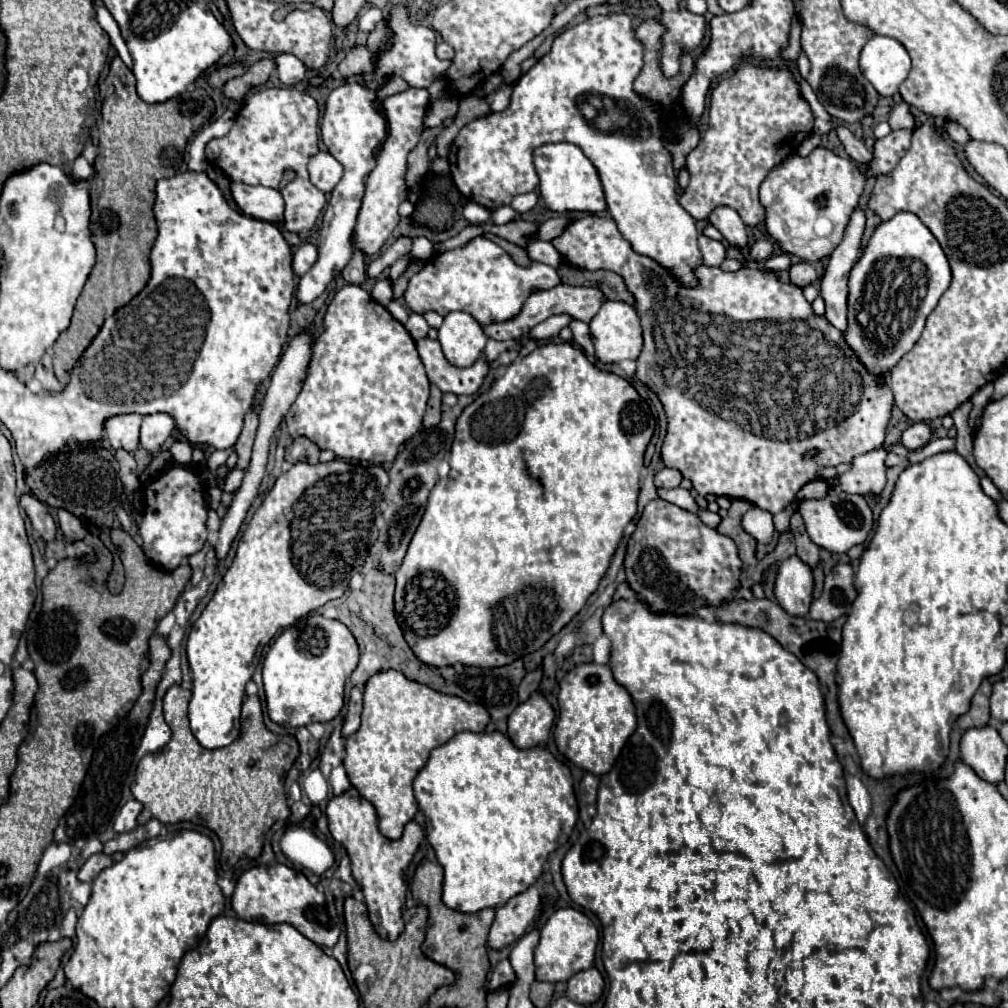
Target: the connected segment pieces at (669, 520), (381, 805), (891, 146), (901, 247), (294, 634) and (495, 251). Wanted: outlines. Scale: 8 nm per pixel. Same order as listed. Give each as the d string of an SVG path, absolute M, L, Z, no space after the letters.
M656 498L644 508L638 528L628 540L624 572L630 590L648 604L650 612L698 616L700 608L722 606L736 598L742 560L732 538L708 528L692 512Z
M382 670L366 682L362 726L358 732L354 732L346 738L344 768L348 772L352 786L376 808L378 828L386 838L390 838L390 840L400 838L404 824L414 818L414 814L418 810L418 802L412 792L412 780L418 774L418 770L426 764L430 750L448 742L460 730L482 732L486 728L488 720L490 720L490 716L482 704L472 704L458 696L442 694L426 684L406 678L398 670Z
M892 130L886 138L876 140L872 162L864 172L850 158L836 156L822 146L812 150L806 158L792 154L776 164L760 184L760 204L766 210L766 230L778 242L780 250L804 262L830 256L844 238L866 178L890 174L910 148L910 138L912 130Z
M898 212L876 226L848 280L846 344L872 376L890 374L918 342L928 314L950 286L952 274L944 250L912 212Z
M320 614L298 620L274 640L262 662L270 720L284 728L300 728L336 718L344 706L346 678L356 664L358 644L342 622L328 620Z
M476 236L466 246L446 250L442 254L434 254L424 264L424 268L408 280L408 308L416 314L426 314L426 312L436 310L440 316L446 316L448 312L454 312L454 310L462 310L474 316L484 326L484 324L504 322L504 320L514 318L534 288L554 288L558 284L560 284L560 276L552 266L532 262L528 268L522 268L496 242L484 236Z

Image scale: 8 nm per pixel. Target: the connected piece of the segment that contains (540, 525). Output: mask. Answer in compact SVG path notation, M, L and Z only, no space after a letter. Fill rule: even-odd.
M570 342L562 344L544 344L534 352L524 356L522 360L512 362L506 368L506 374L498 378L492 388L480 394L470 406L464 408L456 422L454 444L450 450L450 474L446 480L438 480L432 488L432 498L428 498L426 512L416 528L416 534L408 546L404 562L396 572L396 592L402 592L402 584L414 576L414 572L422 572L422 568L434 568L434 572L442 572L446 580L450 580L450 588L458 592L458 604L454 604L454 620L442 628L442 632L434 632L434 636L418 636L418 632L410 632L410 628L402 628L406 642L414 650L414 654L424 664L434 666L450 666L450 664L466 664L480 668L494 668L502 664L510 664L520 656L532 654L542 648L554 634L558 634L586 604L588 596L598 588L600 578L606 574L610 560L616 552L616 546L624 534L624 526L636 516L636 502L640 490L640 470L644 466L644 452L654 434L654 418L648 404L640 398L634 386L614 372L604 372L596 368L580 348ZM524 476L530 476L534 482L542 486L542 498L536 498L536 486L524 486Z

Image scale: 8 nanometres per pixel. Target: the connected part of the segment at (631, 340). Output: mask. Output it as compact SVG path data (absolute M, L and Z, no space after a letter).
M606 300L600 308L600 312L590 322L590 336L596 348L596 356L600 362L620 362L626 358L638 358L642 350L642 330L640 330L640 318L628 302L622 300Z

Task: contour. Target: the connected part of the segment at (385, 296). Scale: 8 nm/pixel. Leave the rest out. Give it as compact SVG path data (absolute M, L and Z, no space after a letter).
M380 278L376 280L374 288L372 288L372 298L382 304L382 306L388 306L388 302L392 300L392 288L390 288L390 280L388 278Z

